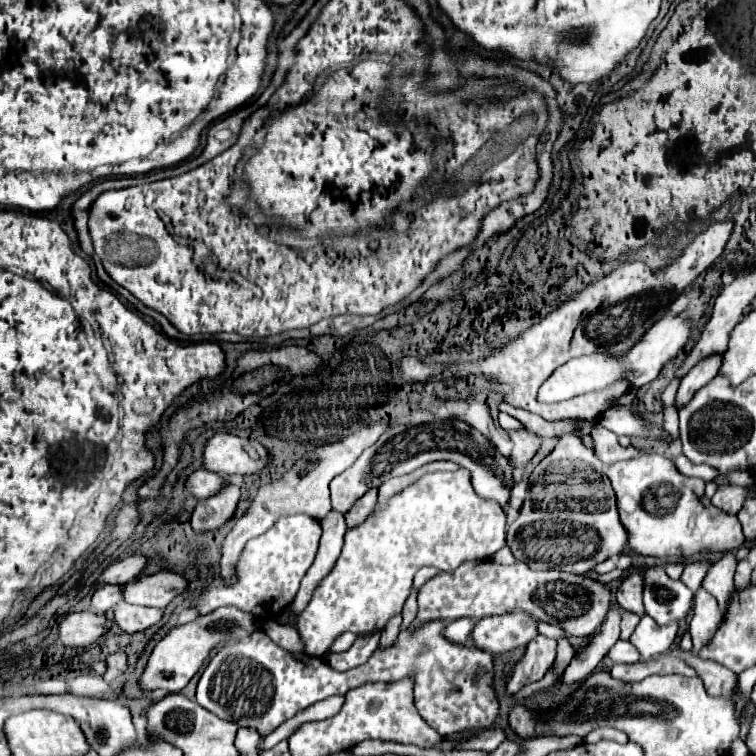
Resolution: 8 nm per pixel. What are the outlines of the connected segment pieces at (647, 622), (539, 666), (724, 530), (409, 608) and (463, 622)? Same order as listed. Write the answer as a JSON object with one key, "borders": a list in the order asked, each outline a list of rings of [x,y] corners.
{"borders":[[[[642,616],[636,626],[630,642],[638,648],[642,660],[666,654],[678,634],[678,622],[670,622],[666,626],[658,626],[650,616]]],[[[538,636],[526,646],[524,656],[516,662],[506,690],[510,694],[516,694],[522,686],[540,680],[554,664],[554,658],[556,658],[556,640]]],[[[640,454],[632,460],[616,462],[608,468],[608,478],[616,492],[618,514],[622,526],[628,530],[628,546],[632,552],[654,558],[670,558],[676,562],[684,562],[696,554],[724,554],[730,550],[738,550],[744,544],[742,526],[736,516],[724,514],[720,508],[708,502],[704,504],[704,480],[700,478],[684,478],[672,460],[660,454]]],[[[412,588],[410,592],[410,596],[407,598],[401,612],[403,618],[401,624],[402,630],[408,628],[416,618],[418,612],[417,596],[418,596],[418,592]]],[[[460,618],[460,620],[454,620],[454,622],[448,622],[448,626],[444,628],[444,638],[450,640],[450,642],[456,642],[456,644],[464,644],[468,642],[468,636],[474,628],[474,620],[468,620],[468,618]]]]}

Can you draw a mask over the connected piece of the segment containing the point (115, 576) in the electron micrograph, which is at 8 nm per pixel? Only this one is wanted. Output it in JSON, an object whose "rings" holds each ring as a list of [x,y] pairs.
{"rings":[[[134,554],[128,556],[112,566],[108,566],[102,574],[102,580],[106,584],[126,584],[126,582],[134,582],[136,578],[140,578],[140,574],[144,572],[144,568],[148,566],[148,558],[144,554]]]}

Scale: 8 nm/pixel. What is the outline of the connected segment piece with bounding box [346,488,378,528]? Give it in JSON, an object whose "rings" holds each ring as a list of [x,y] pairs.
{"rings":[[[374,488],[368,490],[366,496],[360,498],[360,502],[356,502],[356,504],[350,508],[350,512],[346,514],[346,524],[348,524],[348,528],[360,526],[360,524],[370,516],[370,512],[372,512],[374,506],[376,506],[376,494],[378,494],[378,490],[374,490]]]}

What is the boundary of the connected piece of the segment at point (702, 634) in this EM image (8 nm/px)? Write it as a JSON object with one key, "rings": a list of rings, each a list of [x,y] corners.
{"rings":[[[700,588],[694,596],[694,608],[692,608],[692,620],[690,620],[690,634],[694,640],[694,646],[690,652],[694,656],[700,652],[702,646],[708,644],[708,640],[712,640],[720,622],[722,622],[722,616],[716,604],[716,598],[704,588]]]}

